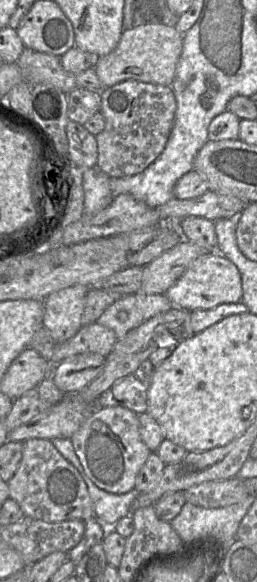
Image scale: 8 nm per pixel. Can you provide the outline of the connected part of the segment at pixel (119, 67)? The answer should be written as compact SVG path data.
M151 22L124 30L115 49L100 57L94 67L103 88L129 79L171 86L183 49L183 35L174 25L162 22Z

